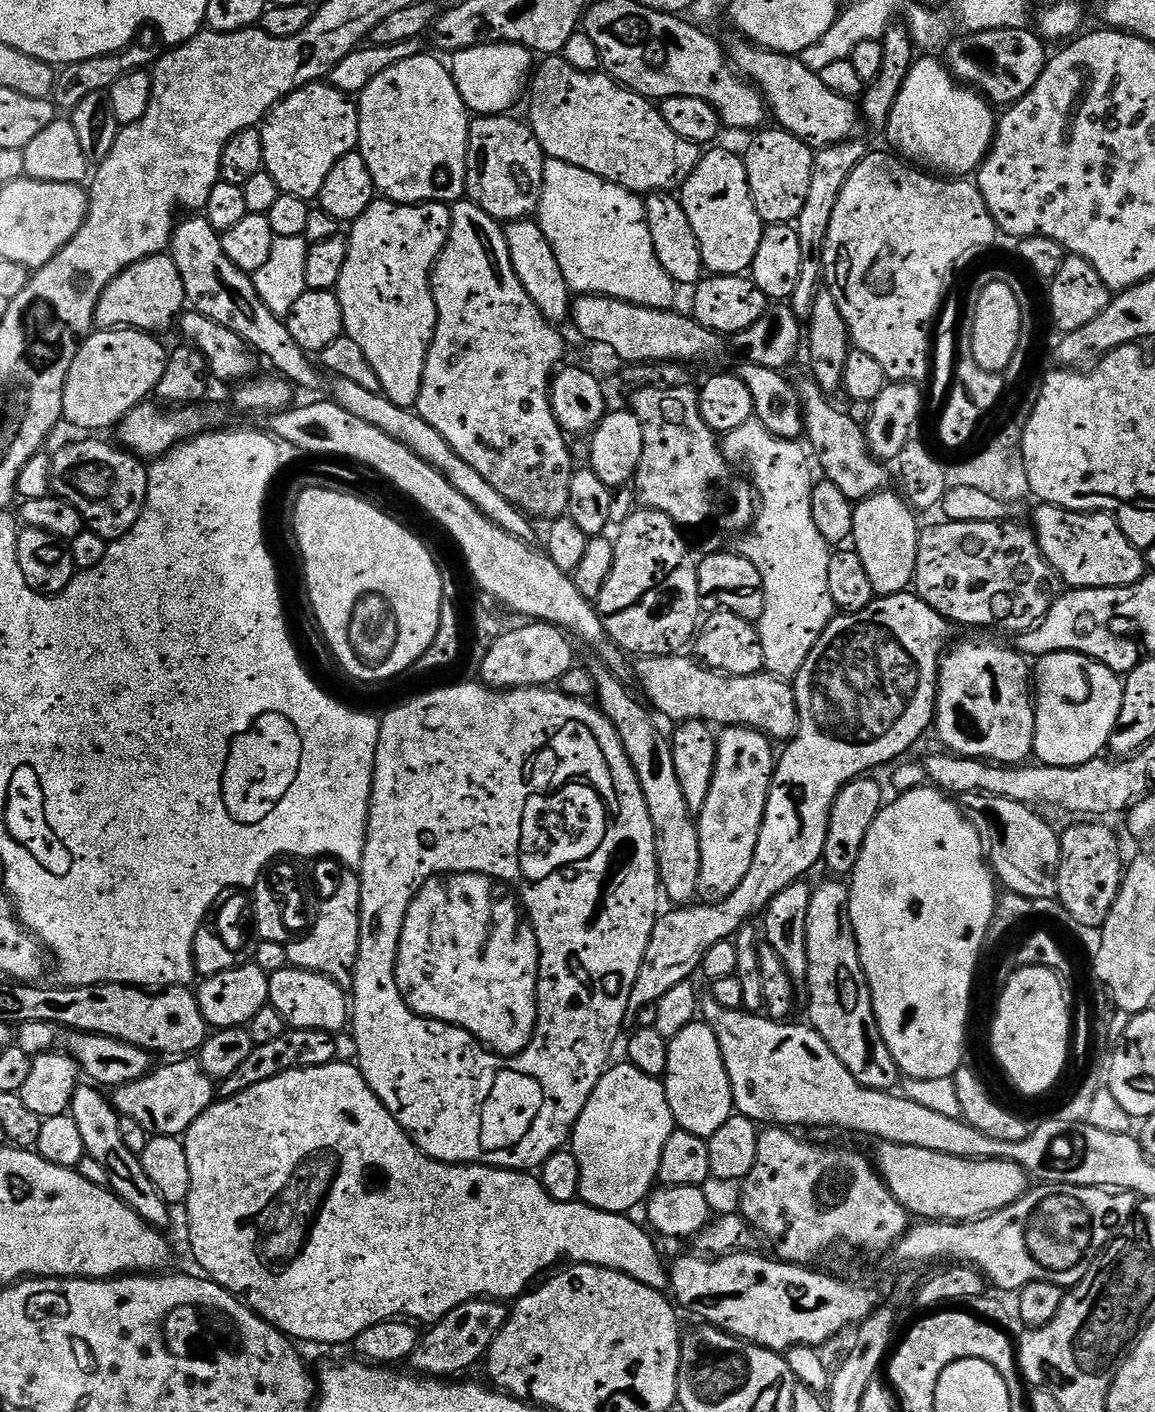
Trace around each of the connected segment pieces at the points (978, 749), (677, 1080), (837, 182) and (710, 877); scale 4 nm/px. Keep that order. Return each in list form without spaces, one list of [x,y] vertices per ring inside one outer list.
[[[968,640],[954,648],[943,657],[936,694],[934,732],[945,744],[941,745],[958,756],[1023,765],[1036,746],[1034,672],[1029,657],[992,640]]]
[[[694,1022],[668,1041],[668,1061],[662,1079],[677,1129],[707,1138],[718,1134],[734,1115],[730,1078],[718,1038],[714,1038],[714,1030],[708,1024]]]
[[[859,138],[843,140],[840,144],[821,147],[815,153],[814,170],[810,174],[810,194],[806,194],[806,206],[802,206],[802,214],[794,221],[798,234],[798,242],[802,242],[802,278],[798,282],[798,290],[794,290],[790,306],[794,314],[802,322],[807,321],[812,313],[816,296],[822,291],[824,274],[824,247],[830,230],[830,218],[834,218],[834,206],[838,206],[838,194],[842,194],[842,186],[846,186],[846,178],[854,174],[854,170],[863,162],[870,148]]]
[[[724,728],[719,733],[716,741],[716,773],[710,786],[708,801],[702,811],[698,813],[698,827],[700,830],[700,849],[702,850],[702,874],[700,875],[700,895],[699,899],[706,904],[716,904],[722,902],[728,895],[734,894],[734,890],[742,882],[750,870],[750,862],[754,858],[754,846],[758,846],[758,834],[762,830],[762,818],[766,810],[768,801],[768,791],[772,785],[772,774],[776,770],[777,753],[772,753],[773,741],[765,736],[763,732],[757,732],[754,728]]]

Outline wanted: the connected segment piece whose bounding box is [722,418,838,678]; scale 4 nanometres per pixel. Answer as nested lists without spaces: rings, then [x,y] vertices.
[[[755,418],[744,423],[742,434],[725,435],[722,440],[722,451],[729,458],[737,456],[738,459],[748,463],[748,468],[752,471],[751,483],[754,485],[757,497],[762,501],[754,527],[741,539],[745,540],[741,542],[740,548],[738,547],[738,552],[750,562],[754,562],[754,566],[758,566],[758,574],[762,574],[764,612],[760,615],[758,627],[762,638],[764,666],[773,676],[794,678],[802,670],[810,650],[814,650],[818,638],[838,612],[834,598],[830,598],[828,593],[830,558],[833,549],[826,542],[826,538],[818,534],[818,526],[814,523],[814,510],[810,510],[814,483],[812,468],[808,465],[810,452],[803,443],[774,435]]]

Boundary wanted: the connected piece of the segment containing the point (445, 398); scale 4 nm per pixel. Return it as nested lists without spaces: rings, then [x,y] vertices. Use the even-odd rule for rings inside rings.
[[[467,198],[455,201],[451,205],[451,210],[452,225],[448,231],[448,240],[440,251],[435,268],[432,269],[432,297],[436,303],[438,318],[436,333],[426,358],[426,370],[422,374],[422,390],[418,394],[415,411],[419,412],[423,420],[430,422],[430,426],[434,426],[434,430],[438,430],[438,434],[442,434],[446,442],[450,442],[450,446],[462,458],[462,462],[470,462],[470,466],[474,466],[474,470],[478,470],[478,474],[482,474],[482,478],[486,478],[486,482],[490,482],[490,486],[494,486],[498,494],[504,495],[509,502],[514,502],[514,506],[518,506],[521,512],[532,518],[541,516],[544,522],[558,520],[568,511],[570,478],[574,471],[572,452],[568,449],[570,440],[554,418],[550,395],[554,373],[561,363],[559,360],[564,356],[564,340],[559,332],[561,329],[543,316],[542,310],[531,300],[530,294],[519,281],[518,274],[515,273],[515,268],[511,264],[510,250],[507,248],[505,225],[495,220],[490,214],[486,214],[486,210],[482,210]]]

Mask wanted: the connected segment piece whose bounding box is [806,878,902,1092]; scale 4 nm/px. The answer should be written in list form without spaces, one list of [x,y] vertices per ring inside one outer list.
[[[828,878],[825,884],[816,884],[810,898],[810,915],[806,918],[806,950],[808,951],[808,1016],[811,1027],[818,1035],[838,1054],[842,1066],[858,1078],[862,1086],[870,1090],[893,1091],[901,1083],[900,1067],[894,1062],[890,1050],[880,1033],[876,1021],[876,1011],[872,1005],[872,991],[868,985],[868,976],[860,961],[860,947],[852,929],[852,919],[848,913],[850,898],[852,897],[849,885],[840,878]]]

